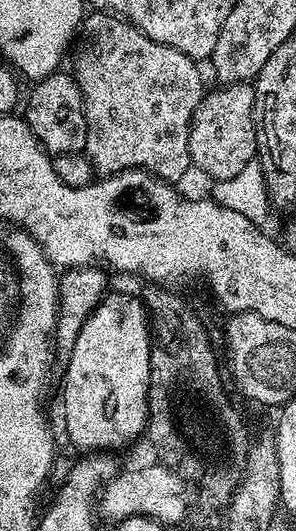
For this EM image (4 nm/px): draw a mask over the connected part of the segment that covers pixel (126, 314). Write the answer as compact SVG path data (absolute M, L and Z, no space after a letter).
M108 293L97 305L91 315L85 320L81 332L77 336L77 344L73 344L73 352L65 360L67 375L63 378L63 422L67 425L67 438L76 446L79 452L101 452L113 450L116 444L127 444L135 437L142 435L147 429L147 393L149 392L149 372L151 371L151 353L153 333L149 325L149 312L142 297L131 294Z

